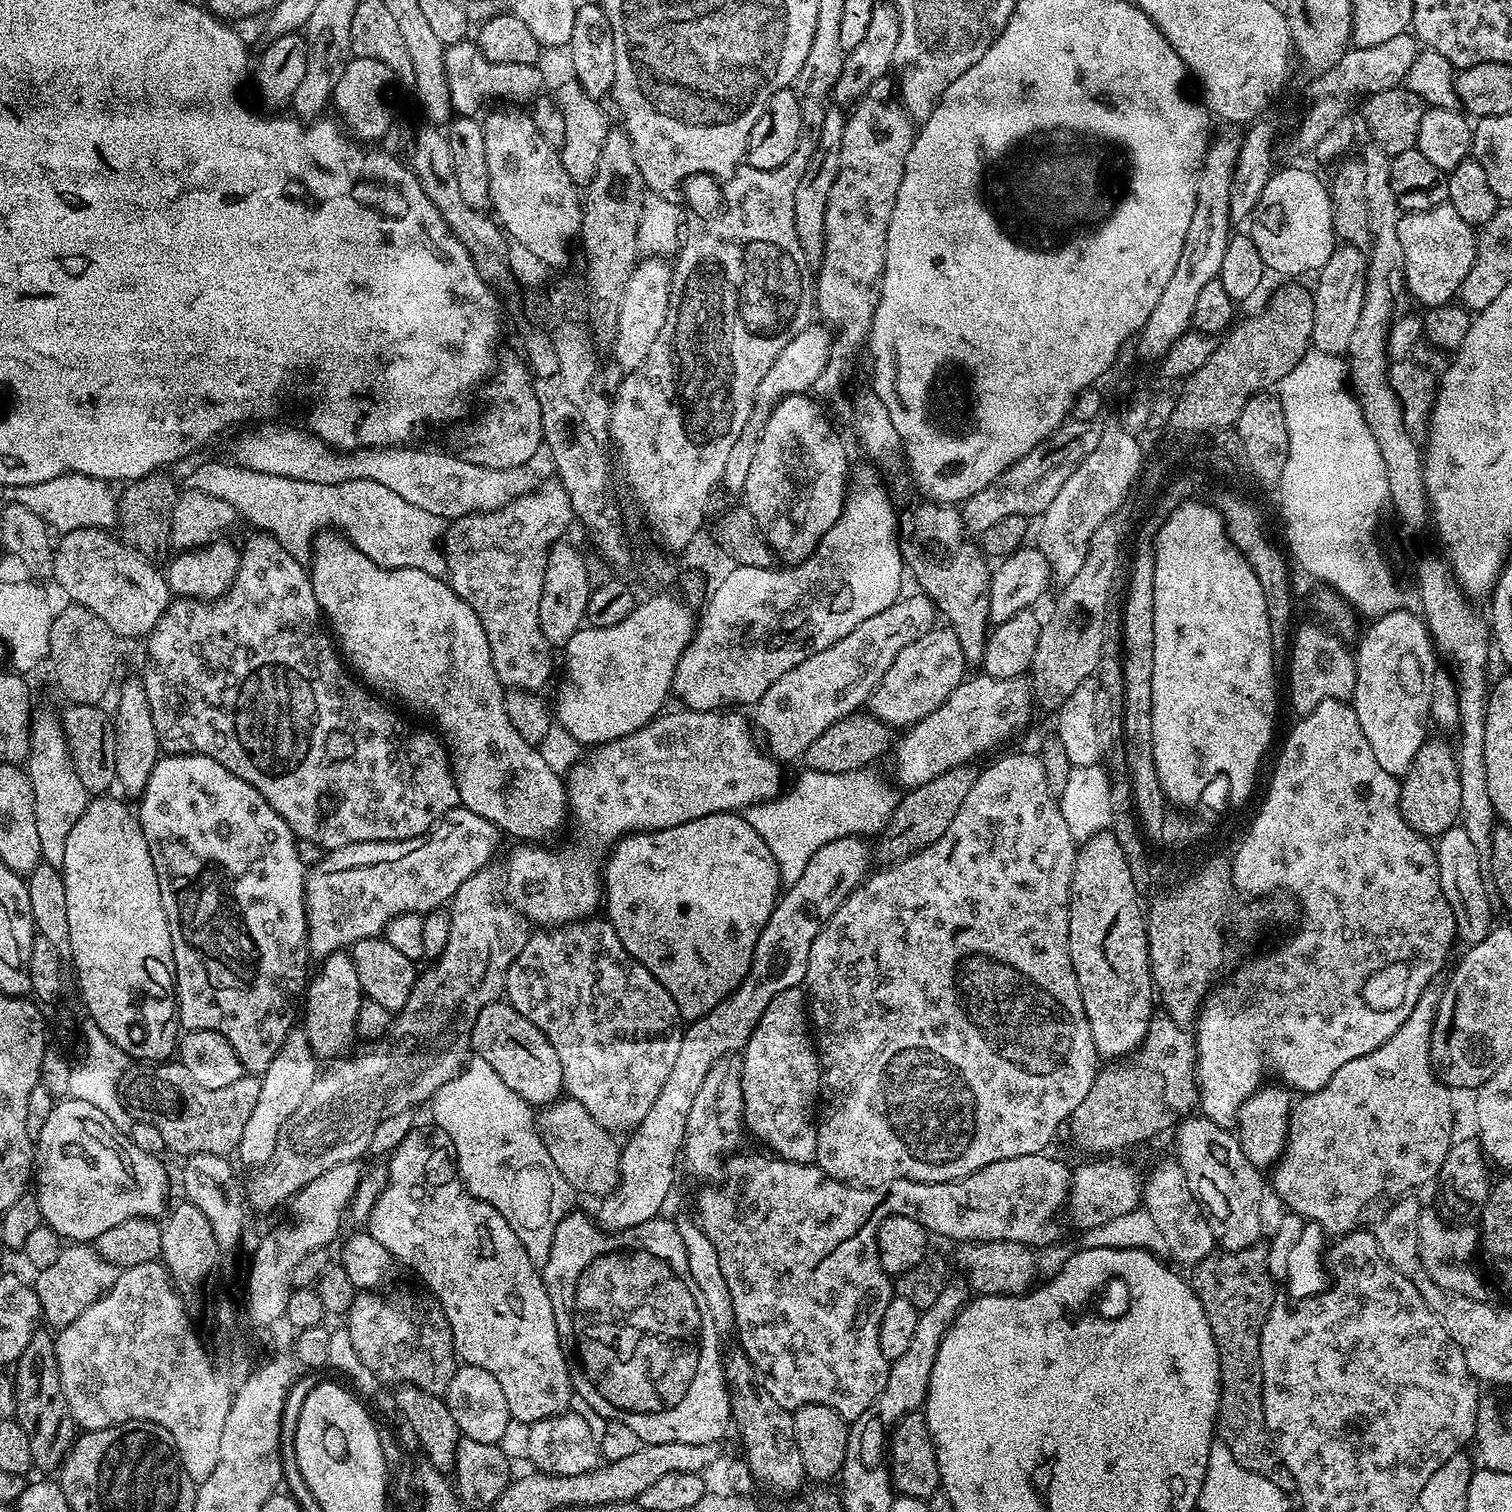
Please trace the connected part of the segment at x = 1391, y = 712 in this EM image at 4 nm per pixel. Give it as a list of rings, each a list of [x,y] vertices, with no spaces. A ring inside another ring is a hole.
[[[1399,608],[1385,616],[1375,617],[1369,624],[1372,625],[1365,632],[1363,629],[1359,633],[1360,645],[1354,648],[1356,689],[1350,703],[1358,714],[1362,734],[1366,734],[1370,742],[1370,750],[1374,750],[1374,758],[1378,758],[1378,766],[1382,766],[1386,774],[1402,778],[1406,770],[1410,770],[1414,754],[1418,754],[1430,736],[1430,698],[1434,690],[1434,674],[1438,671],[1438,653],[1428,633],[1427,623],[1415,611]]]

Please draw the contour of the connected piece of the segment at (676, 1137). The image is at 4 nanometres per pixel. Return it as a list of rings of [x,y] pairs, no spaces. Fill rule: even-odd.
[[[847,836],[846,838],[838,838],[834,842],[828,842],[826,846],[822,846],[822,850],[818,850],[818,854],[814,854],[814,858],[810,858],[810,862],[806,862],[806,870],[802,870],[802,875],[798,877],[798,882],[787,885],[783,889],[782,895],[779,900],[776,901],[774,910],[770,914],[770,918],[766,922],[766,926],[762,930],[762,934],[758,934],[758,942],[754,946],[754,954],[752,955],[752,965],[748,967],[748,973],[744,975],[744,981],[737,986],[731,994],[729,994],[722,1002],[718,1002],[718,1006],[714,1006],[714,1010],[710,1010],[702,1018],[691,1021],[685,1027],[684,1037],[682,1038],[682,1047],[678,1050],[678,1055],[674,1062],[674,1067],[670,1070],[670,1075],[667,1076],[666,1082],[662,1085],[662,1090],[658,1093],[658,1098],[654,1098],[654,1103],[650,1106],[650,1111],[646,1113],[646,1118],[642,1118],[642,1122],[636,1128],[631,1129],[627,1133],[626,1139],[623,1141],[620,1149],[620,1177],[616,1183],[616,1189],[613,1192],[608,1193],[599,1201],[600,1209],[594,1212],[594,1219],[597,1224],[606,1232],[621,1232],[622,1230],[628,1230],[634,1226],[638,1226],[642,1222],[650,1222],[657,1219],[661,1215],[660,1212],[664,1208],[664,1203],[668,1200],[668,1195],[672,1192],[672,1183],[676,1180],[676,1164],[678,1168],[678,1157],[681,1155],[684,1147],[684,1135],[686,1134],[686,1118],[690,1118],[690,1106],[694,1106],[694,1098],[698,1094],[698,1090],[702,1087],[702,1081],[706,1079],[706,1073],[710,1071],[710,1066],[714,1066],[714,1062],[718,1062],[718,1058],[723,1056],[731,1056],[739,1053],[748,1044],[750,1034],[754,1030],[754,1026],[758,1026],[758,1018],[762,1018],[762,1014],[766,1014],[766,1006],[770,1006],[770,998],[774,998],[774,994],[778,994],[782,990],[787,988],[799,988],[804,983],[804,975],[806,974],[806,966],[808,965],[808,959],[810,958],[810,946],[814,942],[814,938],[818,938],[818,934],[822,930],[822,926],[827,922],[832,915],[838,910],[838,906],[842,906],[842,902],[849,896],[858,885],[864,883],[866,877],[869,875],[870,867],[868,863],[871,862],[872,856],[874,860],[874,852],[868,849],[869,841],[863,836]]]

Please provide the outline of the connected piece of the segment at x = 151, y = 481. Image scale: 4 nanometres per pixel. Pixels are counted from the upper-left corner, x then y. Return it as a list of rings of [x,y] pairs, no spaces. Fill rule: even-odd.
[[[153,474],[143,480],[133,480],[123,485],[124,493],[119,493],[116,501],[116,519],[118,535],[129,548],[139,556],[153,562],[159,561],[159,556],[170,552],[172,535],[170,522],[174,518],[174,506],[178,495],[178,484],[171,480],[168,474]]]

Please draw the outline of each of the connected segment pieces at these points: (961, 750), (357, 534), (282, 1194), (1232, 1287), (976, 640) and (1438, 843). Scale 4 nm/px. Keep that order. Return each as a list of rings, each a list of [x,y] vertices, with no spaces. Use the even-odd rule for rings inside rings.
[[[977,674],[973,680],[972,677],[965,678],[934,714],[926,714],[926,718],[911,725],[901,735],[905,735],[901,740],[895,741],[895,783],[904,790],[917,788],[954,766],[972,764],[979,752],[990,751],[1011,732],[1026,727],[1032,708],[1034,693],[1027,679],[1018,676],[994,678],[983,674]]]
[[[208,460],[200,464],[188,477],[185,478],[183,487],[189,492],[210,494],[210,498],[218,498],[222,502],[230,502],[234,510],[241,517],[244,516],[253,524],[253,529],[267,531],[297,562],[307,565],[312,559],[312,545],[317,535],[325,530],[339,529],[348,541],[357,548],[370,562],[383,568],[413,568],[426,570],[426,574],[447,577],[448,567],[444,557],[442,541],[446,522],[441,516],[420,510],[406,502],[406,498],[398,498],[394,490],[388,490],[373,480],[351,480],[341,484],[323,484],[322,482],[306,482],[298,478],[286,478],[274,474],[262,474],[262,470],[250,470],[235,462],[227,464],[224,460]]]
[[[481,870],[466,878],[453,894],[449,942],[440,956],[428,964],[429,968],[417,975],[406,1006],[393,1015],[387,1034],[369,1043],[365,1047],[368,1049],[357,1056],[348,1054],[331,1061],[325,1067],[328,1069],[317,1075],[314,1086],[310,1086],[298,1110],[294,1110],[286,1126],[282,1126],[274,1152],[266,1163],[253,1171],[256,1173],[252,1181],[246,1184],[246,1200],[251,1211],[253,1208],[256,1212],[268,1212],[283,1200],[291,1201],[294,1194],[314,1182],[318,1174],[326,1174],[326,1170],[342,1166],[342,1162],[360,1160],[368,1152],[370,1138],[374,1138],[374,1130],[378,1130],[382,1118],[415,1109],[415,1104],[423,1100],[424,1103],[431,1101],[432,1095],[446,1086],[446,1082],[450,1082],[450,1078],[458,1075],[468,1063],[474,1022],[478,1022],[478,1014],[482,1014],[486,1005],[495,1004],[504,996],[506,974],[514,958],[522,954],[522,946],[526,946],[530,935],[529,921],[508,903],[497,873],[495,876],[488,871]]]
[[[1260,1242],[1242,1252],[1213,1250],[1191,1269],[1190,1283],[1198,1302],[1202,1302],[1220,1355],[1220,1409],[1216,1415],[1215,1435],[1228,1447],[1230,1454],[1234,1454],[1238,1466],[1246,1466],[1246,1470],[1270,1478],[1274,1486],[1292,1494],[1296,1483],[1268,1431],[1262,1406],[1260,1335],[1274,1299],[1274,1281],[1267,1263],[1261,1259],[1265,1252],[1265,1245]]]
[[[923,503],[910,505],[898,516],[898,539],[905,569],[916,579],[920,587],[917,589],[935,602],[937,613],[943,619],[945,616],[954,634],[958,634],[965,661],[969,665],[979,665],[990,631],[988,591],[992,572],[989,557],[981,552],[979,543],[966,531],[964,519],[953,505]]]
[[[1459,826],[1443,832],[1435,841],[1434,847],[1438,858],[1438,878],[1442,894],[1446,902],[1450,902],[1450,910],[1454,914],[1456,935],[1461,941],[1465,940],[1465,945],[1480,943],[1494,927],[1492,904],[1488,901],[1490,888],[1486,883],[1486,868],[1482,857],[1478,854],[1474,842],[1470,842],[1466,830]]]

